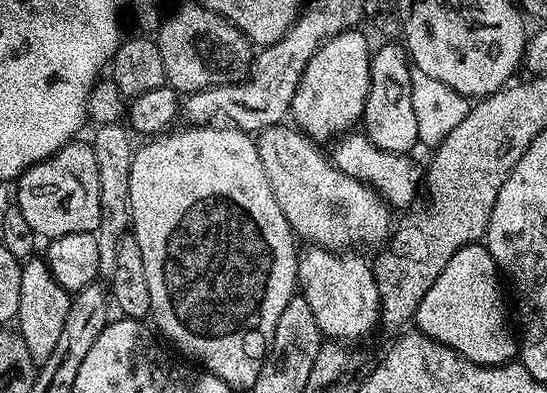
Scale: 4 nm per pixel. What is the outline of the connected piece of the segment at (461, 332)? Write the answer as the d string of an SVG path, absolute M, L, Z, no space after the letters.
M483 242L458 249L458 253L446 261L446 269L438 273L434 285L426 289L426 297L422 297L416 310L415 326L421 335L454 349L462 357L483 367L500 367L503 363L513 362L518 355L518 335L515 330L512 332L512 323L508 320L508 307L504 304L500 279L502 283L502 272Z

